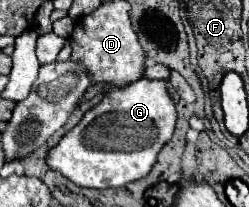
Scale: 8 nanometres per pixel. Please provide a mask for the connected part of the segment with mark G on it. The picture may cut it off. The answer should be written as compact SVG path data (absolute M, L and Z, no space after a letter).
M135 80L127 88L107 92L95 108L85 112L81 122L49 148L47 166L83 188L127 186L151 170L157 152L173 134L175 116L175 104L163 80Z

